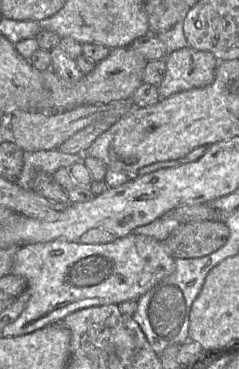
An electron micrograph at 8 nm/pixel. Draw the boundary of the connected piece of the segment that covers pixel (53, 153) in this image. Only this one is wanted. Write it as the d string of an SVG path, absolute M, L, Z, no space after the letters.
M41 150L23 154L23 168L16 184L24 189L32 190L32 181L39 171L54 174L59 168L70 168L82 160L80 154L67 154L56 150Z

